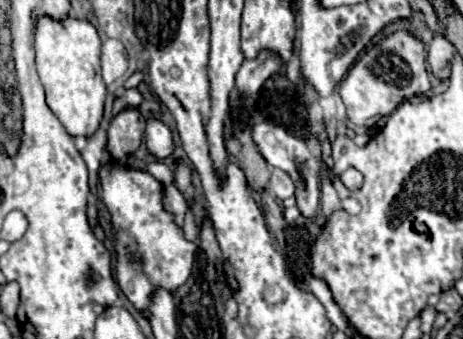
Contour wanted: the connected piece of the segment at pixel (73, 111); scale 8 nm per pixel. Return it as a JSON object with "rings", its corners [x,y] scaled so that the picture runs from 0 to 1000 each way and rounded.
{"rings":[[[86,50],[78,68],[78,198],[86,239],[99,263],[99,304],[112,333],[130,351],[138,381],[151,404],[194,404],[212,386],[220,339],[225,339],[225,292],[229,292],[229,251],[216,221],[216,145],[220,127],[212,115],[207,86],[190,62],[168,56],[138,56],[117,62],[108,50]]]}

